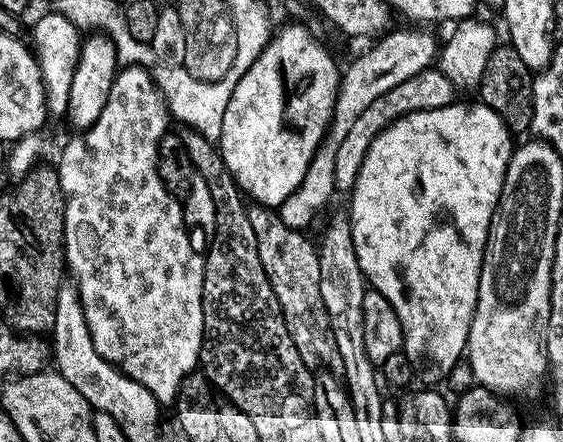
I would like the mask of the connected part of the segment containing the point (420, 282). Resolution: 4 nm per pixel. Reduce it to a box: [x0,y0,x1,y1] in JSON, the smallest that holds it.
[349,103,513,383]

